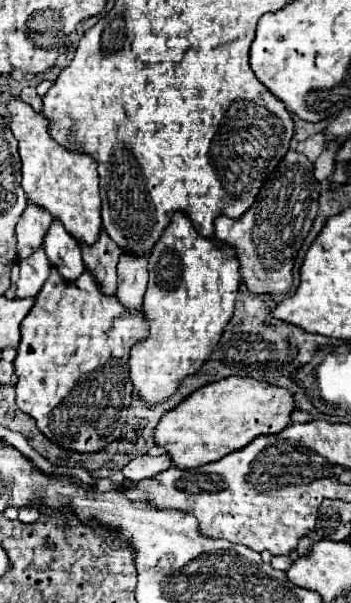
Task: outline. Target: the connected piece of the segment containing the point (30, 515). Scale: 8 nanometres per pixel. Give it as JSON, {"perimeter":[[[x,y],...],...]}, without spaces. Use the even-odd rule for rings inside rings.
{"perimeter":[[[22,506],[18,512],[20,522],[36,522],[40,518],[40,508],[38,506]]]}

